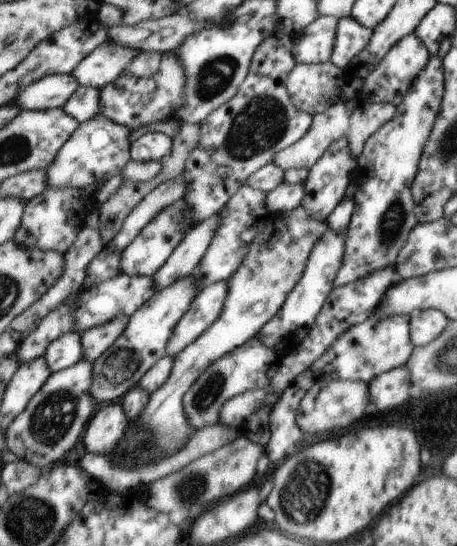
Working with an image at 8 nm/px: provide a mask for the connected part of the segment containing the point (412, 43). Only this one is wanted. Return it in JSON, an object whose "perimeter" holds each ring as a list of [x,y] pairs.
{"perimeter":[[[414,32],[409,33],[405,38],[394,43],[388,53],[380,60],[380,63],[376,65],[374,71],[371,71],[364,78],[364,85],[361,89],[362,97],[371,103],[389,103],[397,106],[404,95],[408,93],[408,89],[412,87],[418,73],[426,67],[428,58],[428,51],[426,51],[426,47],[422,45],[420,39],[414,35]]]}

